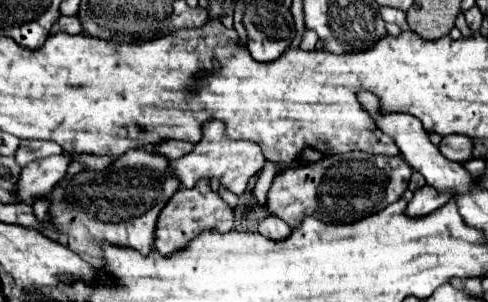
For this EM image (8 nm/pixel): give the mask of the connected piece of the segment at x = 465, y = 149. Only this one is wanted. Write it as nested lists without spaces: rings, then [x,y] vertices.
[[[446,136],[446,138],[442,138],[438,150],[448,160],[466,162],[472,158],[472,140],[466,136]]]

